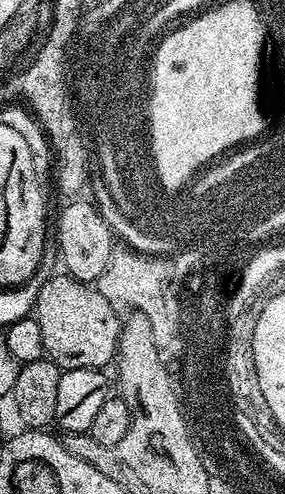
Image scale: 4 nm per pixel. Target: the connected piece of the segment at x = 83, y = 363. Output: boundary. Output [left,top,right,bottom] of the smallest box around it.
[34,272,121,371]

